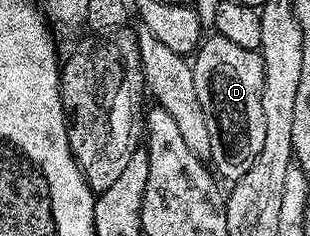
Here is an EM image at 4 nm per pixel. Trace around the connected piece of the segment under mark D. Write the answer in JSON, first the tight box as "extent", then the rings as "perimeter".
{"extent":[191,36,265,180],"perimeter":[[[211,36],[195,51],[191,71],[201,108],[205,108],[205,120],[209,120],[209,162],[214,173],[220,179],[228,180],[245,176],[245,172],[253,168],[253,160],[257,160],[261,144],[265,144],[265,116],[261,112],[262,53]]]}

